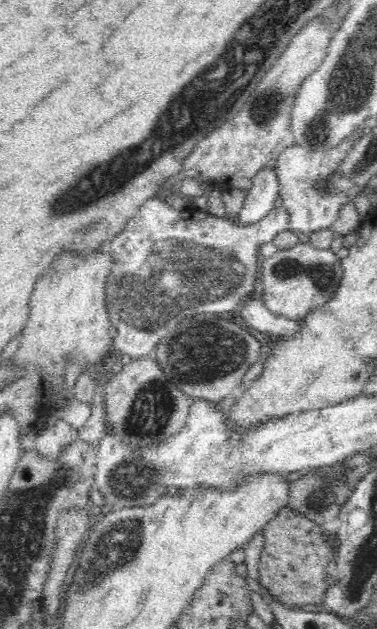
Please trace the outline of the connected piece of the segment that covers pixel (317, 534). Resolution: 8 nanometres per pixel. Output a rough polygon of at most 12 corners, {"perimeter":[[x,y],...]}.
{"perimeter":[[287,506],[262,529],[264,597],[321,604],[337,560],[322,525]]}

